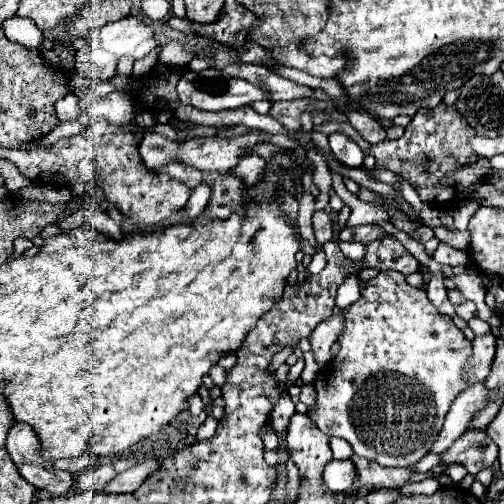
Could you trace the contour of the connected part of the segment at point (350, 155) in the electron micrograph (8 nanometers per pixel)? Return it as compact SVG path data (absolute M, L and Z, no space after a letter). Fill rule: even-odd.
M340 132L330 134L328 140L330 140L330 150L336 156L336 160L340 160L348 168L362 168L364 152L354 140L350 140L346 134L340 134Z

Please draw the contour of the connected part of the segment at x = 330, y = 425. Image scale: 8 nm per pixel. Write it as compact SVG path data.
M386 270L386 272L380 272L376 278L368 280L366 288L362 290L360 300L354 302L354 304L350 304L350 306L346 308L346 328L344 328L344 332L340 334L338 342L340 342L340 346L342 346L340 352L336 354L336 358L332 358L332 360L328 362L328 366L324 366L324 368L318 372L318 378L316 378L314 384L312 384L314 390L316 390L316 402L314 402L312 410L308 410L310 420L312 420L324 434L344 438L344 440L352 446L354 454L358 454L358 456L362 456L362 458L366 458L366 460L370 460L370 462L378 462L380 466L406 466L406 468L414 466L418 460L422 460L422 458L430 452L434 440L438 438L438 432L442 430L444 416L446 416L452 400L454 400L464 388L468 388L468 382L464 380L464 364L466 364L468 358L472 356L472 344L470 344L470 340L454 326L454 322L452 322L450 316L444 316L444 314L440 314L440 312L436 310L436 306L428 300L424 288L414 288L414 286L410 286L410 284L406 282L406 276L402 276L400 272Z

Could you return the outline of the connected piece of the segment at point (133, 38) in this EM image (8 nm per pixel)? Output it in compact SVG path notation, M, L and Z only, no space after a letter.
M136 16L104 24L102 28L92 30L88 38L78 38L76 42L76 48L102 48L112 52L116 58L130 54L134 60L144 58L158 46L150 26Z

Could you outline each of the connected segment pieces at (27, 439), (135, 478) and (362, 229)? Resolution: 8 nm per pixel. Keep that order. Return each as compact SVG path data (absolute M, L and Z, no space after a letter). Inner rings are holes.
M12 422L8 432L6 448L18 466L20 474L40 490L50 492L52 496L64 496L72 486L72 474L56 468L46 468L46 460L42 456L42 444L38 442L36 432L24 422Z
M146 460L142 464L134 464L132 468L128 468L122 474L116 474L112 482L106 484L106 492L114 492L114 494L122 494L122 492L134 492L142 480L146 480L146 476L150 472L154 472L154 468L158 468L156 460Z
M364 224L364 226L346 226L340 232L340 240L348 240L348 242L362 242L362 244L370 244L372 240L380 240L390 236L380 224Z

